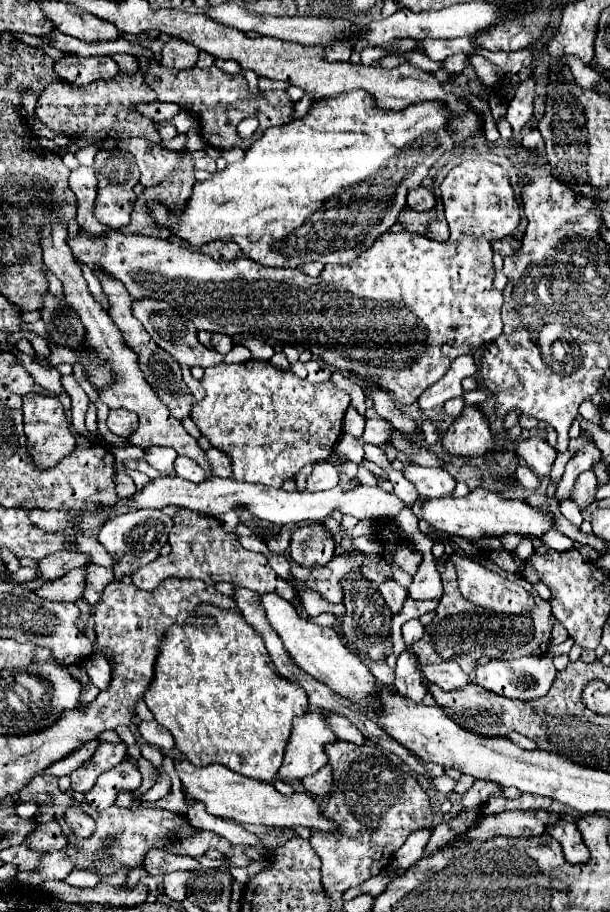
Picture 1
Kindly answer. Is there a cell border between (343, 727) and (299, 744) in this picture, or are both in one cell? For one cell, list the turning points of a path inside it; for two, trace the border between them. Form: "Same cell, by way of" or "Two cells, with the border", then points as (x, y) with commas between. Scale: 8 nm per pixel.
Two cells, with the border (326, 711), (326, 720), (328, 721), (328, 724), (332, 727), (332, 730), (336, 733), (336, 736), (338, 736), (339, 739)

